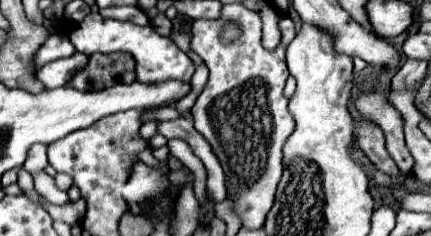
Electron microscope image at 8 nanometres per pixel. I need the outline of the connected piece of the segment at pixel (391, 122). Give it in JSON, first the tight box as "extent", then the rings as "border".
{"extent":[354,90,414,174],"border":[[[380,90],[364,92],[354,100],[356,110],[378,124],[386,136],[386,150],[390,158],[396,162],[396,166],[408,174],[412,170],[414,160],[410,158],[410,152],[404,144],[404,118],[402,114],[386,100],[386,96]]]}

